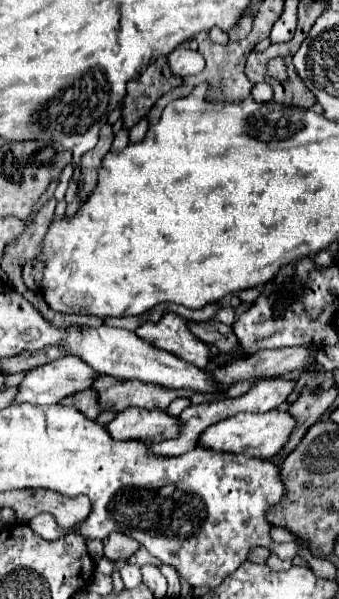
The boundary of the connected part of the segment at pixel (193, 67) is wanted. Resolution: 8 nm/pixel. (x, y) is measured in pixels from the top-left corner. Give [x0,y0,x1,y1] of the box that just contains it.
[168,46,204,78]

